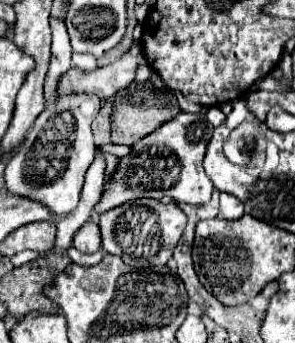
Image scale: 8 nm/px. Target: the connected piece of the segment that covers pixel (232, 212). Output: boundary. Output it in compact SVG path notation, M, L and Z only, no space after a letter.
M220 193L220 215L224 219L240 219L244 215L244 207L234 195Z

